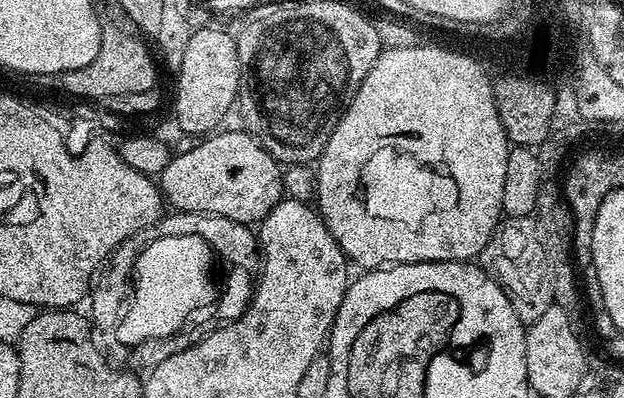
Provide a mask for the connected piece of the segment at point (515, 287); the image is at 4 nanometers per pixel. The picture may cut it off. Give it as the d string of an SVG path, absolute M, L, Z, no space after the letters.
M503 216L476 261L480 268L501 287L504 295L508 295L512 311L516 311L516 315L524 323L540 319L540 315L544 315L544 311L548 311L548 307L554 304L550 271L540 239L537 238L533 216Z

